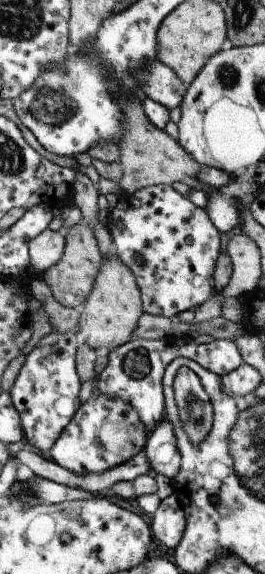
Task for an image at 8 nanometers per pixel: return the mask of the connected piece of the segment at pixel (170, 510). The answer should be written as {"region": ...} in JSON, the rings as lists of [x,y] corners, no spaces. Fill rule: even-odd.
{"region":[[[174,493],[164,497],[153,514],[151,523],[153,536],[167,548],[176,548],[186,531],[186,514],[178,502],[178,497]]]}

